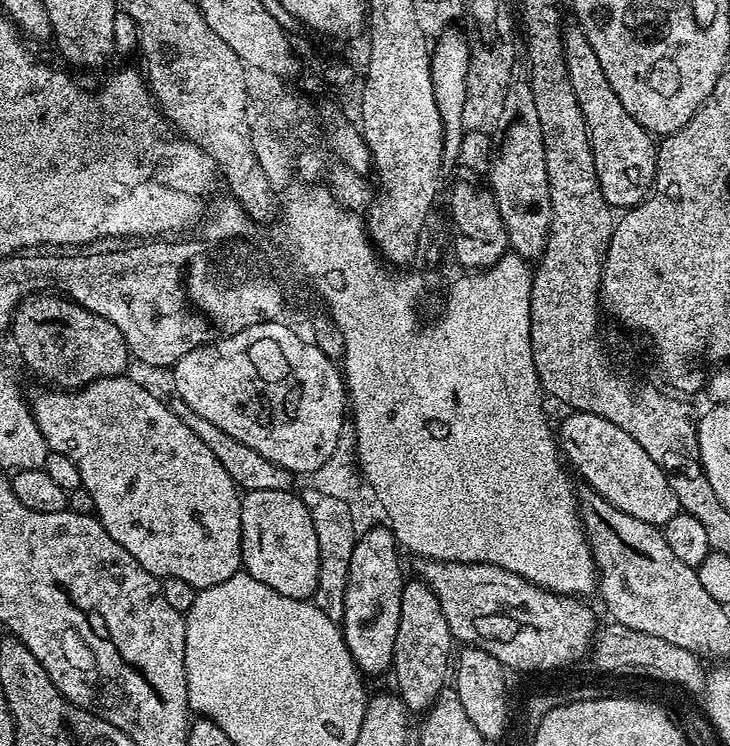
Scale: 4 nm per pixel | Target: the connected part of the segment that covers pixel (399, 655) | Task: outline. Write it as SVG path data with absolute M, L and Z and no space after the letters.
M409 579L402 590L402 614L398 614L398 638L394 638L391 667L391 671L396 672L395 691L409 713L427 712L449 683L450 661L454 656L452 646L454 639L438 598L421 579Z

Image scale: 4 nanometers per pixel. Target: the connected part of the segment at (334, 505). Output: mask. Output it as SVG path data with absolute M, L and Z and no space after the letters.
M303 485L299 489L300 501L310 510L311 521L314 522L315 533L319 544L319 578L318 586L312 602L322 610L324 616L335 623L341 623L345 614L345 578L349 570L349 558L358 539L356 529L350 518L351 503L347 500L334 498L315 488Z

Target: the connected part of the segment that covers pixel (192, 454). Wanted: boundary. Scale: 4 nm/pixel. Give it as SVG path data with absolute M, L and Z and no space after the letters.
M131 375L123 376L100 376L96 380L90 380L87 384L75 390L48 390L52 392L40 392L33 400L30 400L32 416L36 419L38 430L44 435L49 449L58 454L66 454L74 466L78 466L80 483L90 492L94 498L96 507L95 515L103 528L108 531L110 538L122 546L122 550L130 550L130 554L147 572L157 578L173 576L182 578L182 582L190 582L190 586L197 590L218 586L218 582L226 582L226 578L236 575L241 571L240 562L240 535L242 534L242 518L240 517L241 493L235 482L231 480L230 474L222 468L222 463L215 458L213 451L206 446L190 430L186 423L180 421L172 412L167 403L160 401L148 388L143 388L136 380L131 380Z

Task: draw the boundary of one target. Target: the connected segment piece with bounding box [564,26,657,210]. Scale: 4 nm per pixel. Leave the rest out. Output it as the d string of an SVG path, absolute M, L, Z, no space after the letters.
M579 26L569 27L564 33L564 57L574 98L578 98L578 110L582 110L582 118L586 122L600 193L613 210L635 208L638 202L645 199L644 187L647 184L649 187L656 179L657 145L654 137L638 121L630 118L630 114L626 114L626 106L618 102L614 86L606 82L602 64Z

